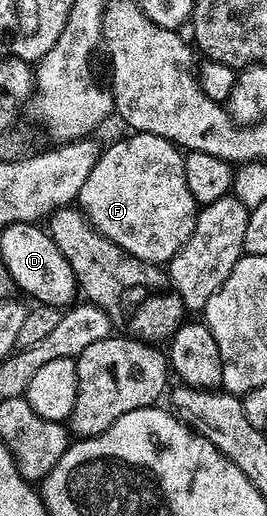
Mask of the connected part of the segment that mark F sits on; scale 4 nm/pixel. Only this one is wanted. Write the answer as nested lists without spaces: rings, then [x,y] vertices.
[[[135,132],[131,134],[128,140],[119,140],[116,144],[111,145],[109,148],[104,147],[97,163],[93,166],[93,170],[89,174],[89,178],[85,178],[85,186],[81,186],[79,191],[79,199],[77,201],[78,207],[81,209],[84,216],[92,224],[102,236],[112,240],[121,250],[128,252],[130,256],[136,256],[139,260],[156,266],[166,265],[175,253],[179,251],[179,247],[187,241],[189,234],[193,232],[195,225],[195,217],[197,215],[197,205],[193,194],[189,194],[189,186],[185,182],[185,168],[183,166],[184,153],[180,151],[176,145],[171,141],[154,136],[148,132]]]

